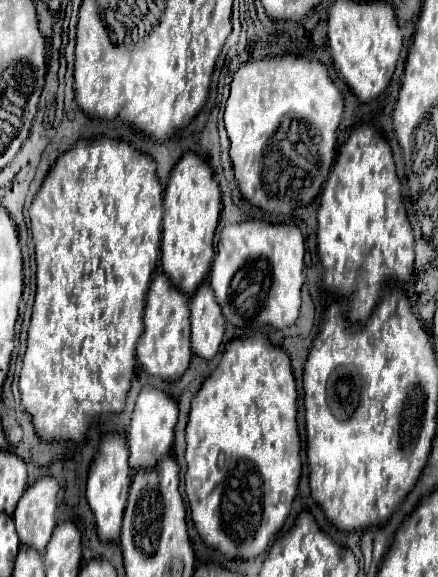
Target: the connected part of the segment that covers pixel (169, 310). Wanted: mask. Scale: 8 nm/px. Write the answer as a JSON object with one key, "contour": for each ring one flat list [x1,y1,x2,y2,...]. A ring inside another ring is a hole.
{"contour":[[157,274,147,292,145,306,145,332,137,342,137,360,143,372,157,376,161,380,179,380,191,362,191,328,189,328,189,298,179,292,163,274]]}

